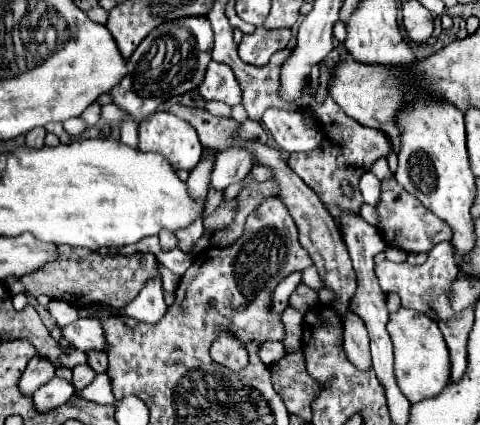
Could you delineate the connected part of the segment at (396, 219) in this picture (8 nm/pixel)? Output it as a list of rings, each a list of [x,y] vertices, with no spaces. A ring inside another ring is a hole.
[[[389,176],[381,182],[381,198],[379,204],[375,206],[379,222],[377,222],[377,230],[381,232],[381,236],[385,238],[385,242],[393,248],[399,248],[403,252],[409,254],[419,254],[419,252],[431,252],[431,248],[439,242],[447,242],[453,236],[453,230],[449,224],[445,224],[443,220],[435,218],[433,212],[425,210],[423,204],[411,196],[407,190],[403,190],[403,186],[399,186],[399,182],[395,180],[395,176]]]

